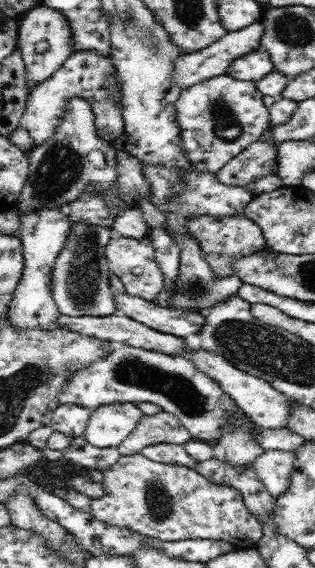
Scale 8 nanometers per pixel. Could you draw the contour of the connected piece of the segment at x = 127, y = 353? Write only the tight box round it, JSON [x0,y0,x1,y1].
[55,343,236,442]

